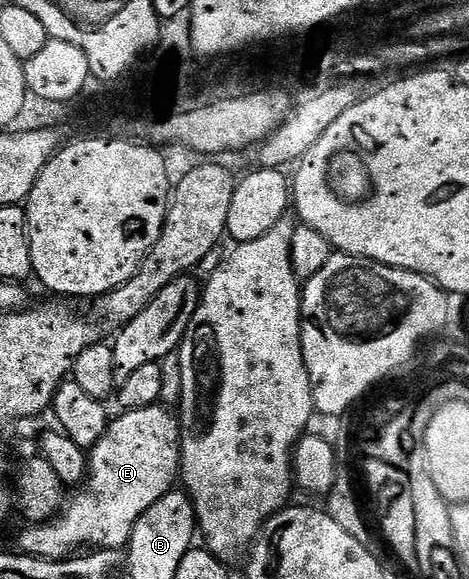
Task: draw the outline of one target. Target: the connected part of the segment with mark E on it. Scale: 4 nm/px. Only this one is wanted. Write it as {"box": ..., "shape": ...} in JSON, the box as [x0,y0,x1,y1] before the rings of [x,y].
{"box":[18,404,179,560],"shape":[[[156,404],[140,410],[128,410],[120,413],[120,418],[110,419],[105,436],[96,446],[89,451],[87,463],[87,476],[81,485],[70,495],[69,501],[64,505],[61,513],[38,524],[28,525],[27,530],[19,534],[18,549],[25,554],[32,554],[38,558],[57,558],[60,560],[68,557],[70,550],[82,551],[84,548],[98,548],[99,550],[114,550],[126,547],[131,538],[137,520],[161,496],[165,496],[176,485],[179,473],[179,419],[171,414],[166,405]]]}

